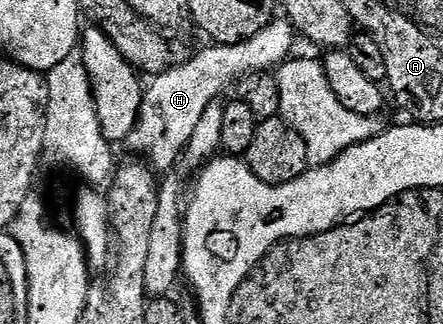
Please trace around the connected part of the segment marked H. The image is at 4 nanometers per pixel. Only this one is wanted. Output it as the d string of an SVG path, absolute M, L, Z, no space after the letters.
M271 19L270 24L250 40L209 46L199 56L191 55L175 68L153 77L143 91L138 123L128 139L128 146L138 155L135 157L145 157L155 171L171 171L179 163L205 108L217 101L233 80L238 82L251 74L269 73L266 72L269 68L277 69L291 59L296 29L289 19L281 19Z

